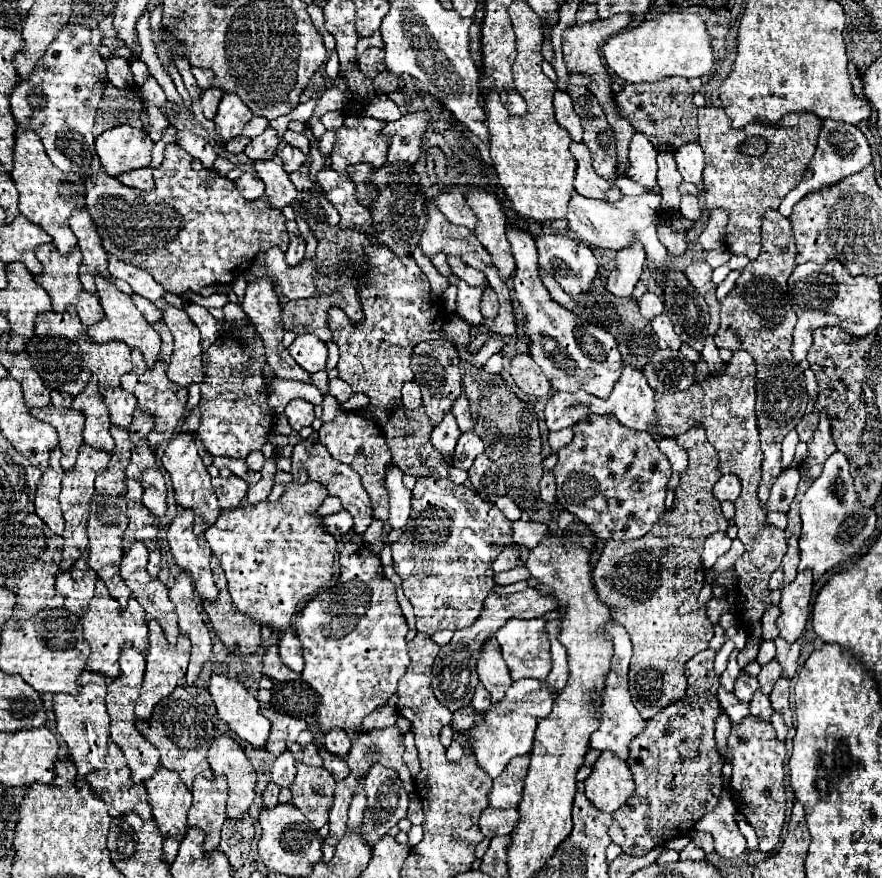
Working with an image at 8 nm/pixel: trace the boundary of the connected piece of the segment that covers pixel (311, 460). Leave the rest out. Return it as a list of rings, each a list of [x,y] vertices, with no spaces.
[[[302,440],[300,444],[294,446],[294,454],[292,454],[292,478],[296,482],[300,482],[300,484],[306,484],[306,482],[312,482],[312,480],[322,482],[328,488],[330,496],[338,496],[342,500],[344,510],[348,510],[352,514],[352,518],[354,518],[354,532],[362,534],[370,526],[370,522],[372,522],[370,498],[368,498],[368,494],[366,494],[358,474],[350,466],[334,460],[330,456],[330,452],[326,450],[326,446],[322,446],[320,442],[316,442],[316,440]]]

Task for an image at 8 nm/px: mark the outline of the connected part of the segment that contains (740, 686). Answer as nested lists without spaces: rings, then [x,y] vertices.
[[[740,674],[736,686],[734,686],[734,694],[740,702],[750,702],[750,698],[754,696],[754,692],[758,690],[758,680],[748,676],[748,674]]]

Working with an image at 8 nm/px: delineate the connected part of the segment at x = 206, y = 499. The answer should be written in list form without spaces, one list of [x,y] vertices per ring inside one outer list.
[[[178,434],[166,448],[164,456],[162,456],[162,466],[168,470],[170,478],[172,478],[172,486],[174,486],[174,498],[176,504],[180,504],[182,508],[194,510],[196,514],[196,522],[194,522],[194,534],[204,534],[220,516],[220,508],[218,508],[218,496],[214,494],[214,488],[210,484],[210,476],[206,466],[202,464],[202,458],[196,452],[196,444],[194,444],[194,436],[192,434]]]

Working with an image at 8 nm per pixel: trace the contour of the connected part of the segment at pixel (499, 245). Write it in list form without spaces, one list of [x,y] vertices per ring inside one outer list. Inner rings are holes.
[[[472,190],[466,194],[466,204],[478,216],[478,224],[474,228],[476,238],[490,252],[498,276],[508,282],[516,266],[506,238],[506,216],[498,204],[498,198],[490,196],[484,190]]]

